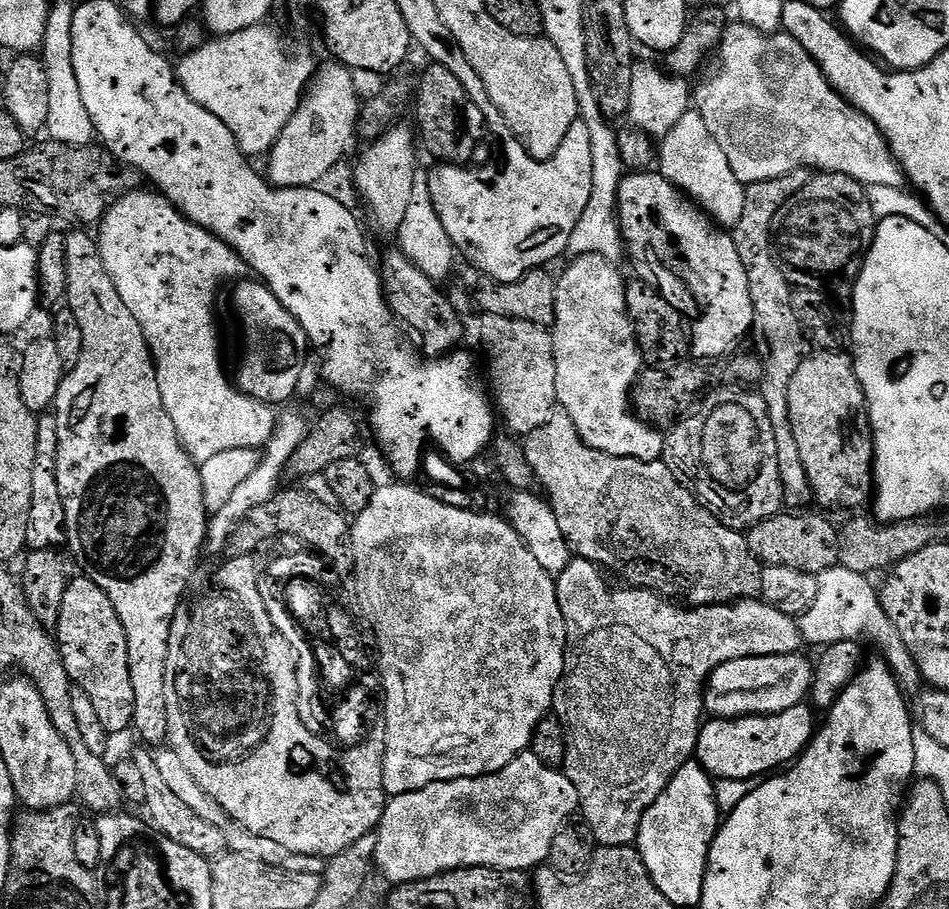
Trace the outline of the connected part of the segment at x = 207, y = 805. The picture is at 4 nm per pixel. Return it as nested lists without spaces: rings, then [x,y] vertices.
[[[157,747],[154,755],[158,774],[162,774],[166,786],[170,786],[170,791],[182,802],[186,802],[186,806],[190,806],[190,810],[194,810],[194,814],[198,814],[198,818],[206,818],[206,822],[210,822],[210,826],[218,826],[227,851],[253,856],[282,870],[323,877],[324,871],[328,868],[328,860],[325,857],[314,854],[294,854],[290,850],[286,850],[286,846],[278,846],[278,842],[272,841],[271,838],[258,838],[258,834],[250,834],[250,830],[246,830],[234,818],[230,818],[226,814],[226,810],[222,810],[222,806],[218,806],[218,802],[214,802],[214,798],[210,798],[210,794],[206,794],[206,790],[202,790],[202,786],[198,786],[198,782],[190,774],[190,770],[186,770],[186,765],[178,759],[178,754],[174,754],[171,748]]]

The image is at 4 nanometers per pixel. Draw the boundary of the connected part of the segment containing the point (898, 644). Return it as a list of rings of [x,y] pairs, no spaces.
[[[836,565],[817,577],[818,595],[814,605],[804,616],[799,617],[800,634],[808,645],[825,648],[834,642],[854,639],[872,638],[878,646],[881,659],[895,674],[900,682],[900,689],[906,694],[919,694],[925,691],[926,685],[922,670],[918,670],[917,660],[910,654],[909,647],[903,641],[901,632],[885,614],[880,602],[879,591],[865,573],[852,571],[844,565]]]

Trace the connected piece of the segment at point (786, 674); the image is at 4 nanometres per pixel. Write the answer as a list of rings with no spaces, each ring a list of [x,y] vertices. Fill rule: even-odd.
[[[800,652],[778,654],[777,656],[751,656],[750,658],[734,658],[734,662],[726,662],[714,669],[708,678],[704,692],[704,710],[709,717],[733,720],[736,716],[773,716],[779,712],[790,710],[794,706],[805,703],[812,691],[813,661],[807,660]]]

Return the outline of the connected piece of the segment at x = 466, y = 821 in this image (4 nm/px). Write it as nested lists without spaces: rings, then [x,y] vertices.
[[[531,750],[524,752],[521,756],[516,756],[514,762],[510,762],[502,770],[497,772],[491,772],[488,776],[475,776],[474,778],[458,778],[457,780],[447,780],[446,782],[434,782],[430,786],[425,788],[419,788],[413,792],[407,792],[401,796],[393,796],[389,799],[388,803],[384,805],[384,813],[380,819],[380,826],[376,832],[378,838],[378,846],[376,847],[376,859],[374,861],[375,867],[378,872],[381,872],[386,879],[389,880],[389,885],[395,886],[397,884],[409,884],[410,882],[418,882],[419,880],[425,880],[431,876],[436,876],[439,872],[453,872],[459,868],[498,868],[502,872],[523,872],[525,870],[535,870],[545,863],[551,857],[552,847],[554,846],[554,838],[558,838],[558,830],[562,830],[562,826],[566,826],[569,822],[580,812],[580,799],[578,798],[578,790],[574,790],[574,782],[570,782],[570,778],[565,776],[563,771],[559,768],[551,768],[546,766],[535,756]]]

